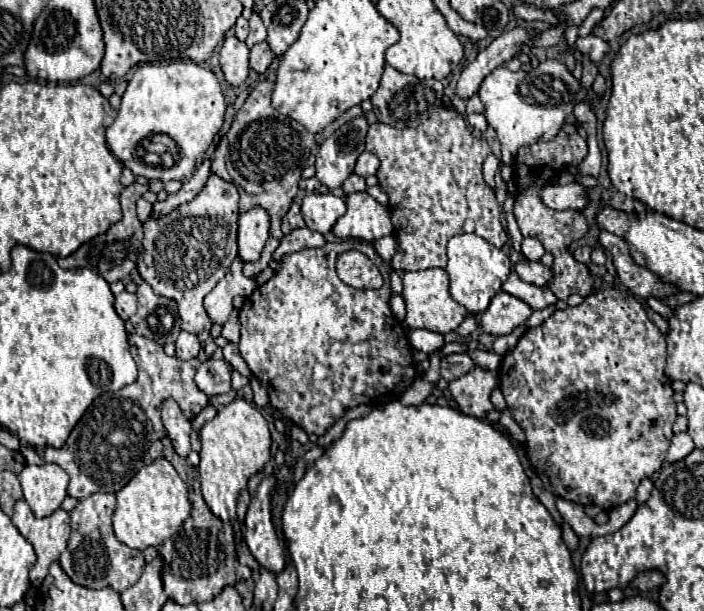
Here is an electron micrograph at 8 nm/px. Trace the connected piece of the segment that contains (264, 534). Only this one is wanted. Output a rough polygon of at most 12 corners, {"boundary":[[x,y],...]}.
{"boundary":[[276,479],[260,483],[246,513],[246,545],[268,571],[284,569],[270,515]]}

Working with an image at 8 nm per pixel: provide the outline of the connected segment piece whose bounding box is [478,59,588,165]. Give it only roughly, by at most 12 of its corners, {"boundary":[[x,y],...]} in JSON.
{"boundary":[[558,59],[498,67],[478,95],[504,165],[552,141],[588,91]]}

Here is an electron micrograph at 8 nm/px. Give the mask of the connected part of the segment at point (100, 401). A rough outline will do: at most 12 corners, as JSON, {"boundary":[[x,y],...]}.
{"boundary":[[130,335],[138,379],[100,395],[44,461],[68,495],[118,493],[166,435],[162,401],[210,403],[198,359]]}

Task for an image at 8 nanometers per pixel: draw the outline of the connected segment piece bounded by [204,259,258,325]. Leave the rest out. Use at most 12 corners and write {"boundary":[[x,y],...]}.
{"boundary":[[234,259],[224,279],[204,297],[212,323],[224,325],[236,295],[252,295],[256,281]]}

